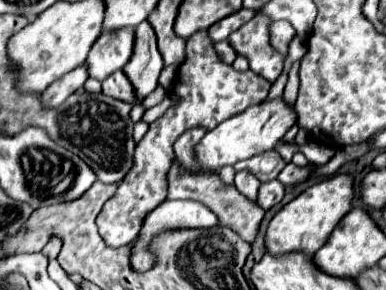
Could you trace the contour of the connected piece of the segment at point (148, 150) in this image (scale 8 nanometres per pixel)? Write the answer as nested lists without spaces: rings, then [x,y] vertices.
[[[207,30],[189,36],[185,48],[185,62],[179,66],[171,88],[179,102],[171,106],[153,124],[149,124],[147,134],[135,148],[135,162],[131,172],[127,172],[127,176],[119,182],[117,192],[111,200],[105,202],[103,210],[97,216],[99,234],[105,244],[115,248],[131,244],[137,238],[145,216],[165,200],[165,180],[173,160],[173,144],[183,132],[197,126],[213,130],[223,120],[247,110],[251,104],[263,102],[269,94],[269,88],[271,84],[261,76],[253,74],[251,70],[237,72],[233,70],[233,66],[223,64],[223,60],[219,60],[215,52],[215,44],[209,38]]]

